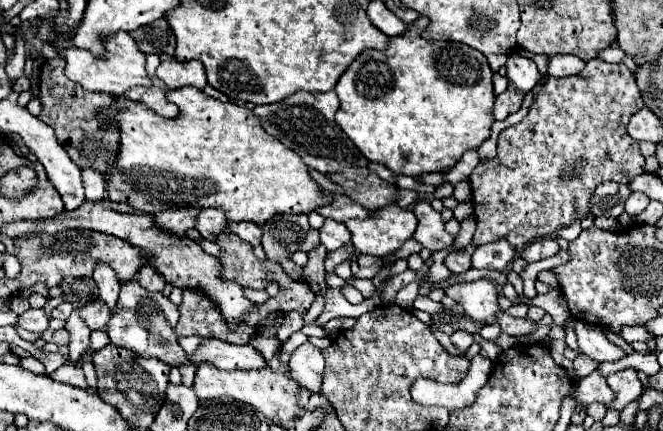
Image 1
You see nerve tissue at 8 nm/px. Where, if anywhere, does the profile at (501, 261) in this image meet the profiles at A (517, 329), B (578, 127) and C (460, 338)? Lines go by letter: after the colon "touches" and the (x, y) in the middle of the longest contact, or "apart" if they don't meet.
A: apart
B: touches (498, 241)
C: apart

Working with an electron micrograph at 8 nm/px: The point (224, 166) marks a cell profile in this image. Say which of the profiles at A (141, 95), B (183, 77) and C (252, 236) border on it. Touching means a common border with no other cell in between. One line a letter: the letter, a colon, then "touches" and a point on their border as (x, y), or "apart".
A: touches (155, 111)
B: touches (185, 86)
C: touches (246, 221)

